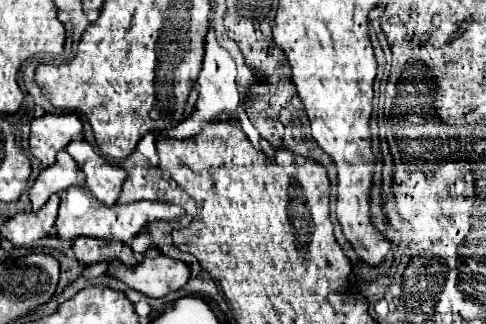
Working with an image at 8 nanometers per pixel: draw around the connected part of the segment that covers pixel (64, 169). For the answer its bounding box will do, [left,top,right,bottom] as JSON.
[29,151,85,211]

